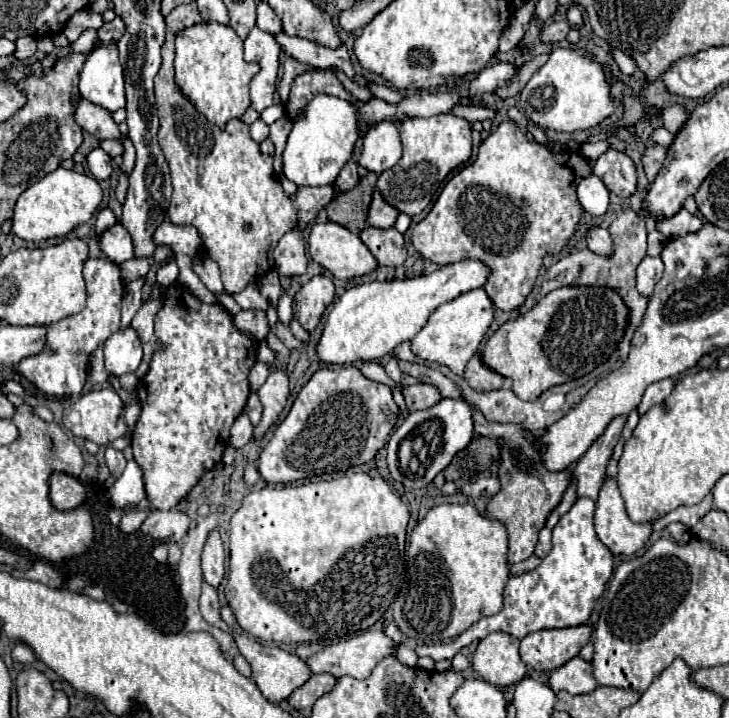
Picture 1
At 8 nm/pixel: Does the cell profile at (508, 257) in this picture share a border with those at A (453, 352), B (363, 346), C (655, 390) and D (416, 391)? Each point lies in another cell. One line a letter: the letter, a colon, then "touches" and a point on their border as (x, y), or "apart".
A: touches (488, 296)
B: touches (473, 259)
C: apart
D: apart

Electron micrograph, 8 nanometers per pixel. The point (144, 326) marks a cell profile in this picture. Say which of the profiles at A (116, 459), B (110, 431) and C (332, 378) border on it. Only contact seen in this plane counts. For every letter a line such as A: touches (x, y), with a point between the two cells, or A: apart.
A: apart
B: apart
C: apart

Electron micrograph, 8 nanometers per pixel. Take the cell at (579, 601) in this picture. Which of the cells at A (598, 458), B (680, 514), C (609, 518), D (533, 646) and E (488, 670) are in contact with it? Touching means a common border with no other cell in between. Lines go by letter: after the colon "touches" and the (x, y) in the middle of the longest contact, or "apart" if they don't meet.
A: touches (588, 498)
B: apart
C: touches (596, 533)
D: touches (554, 628)
E: touches (502, 632)

